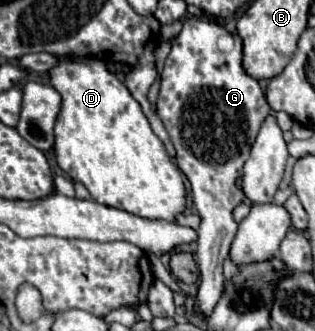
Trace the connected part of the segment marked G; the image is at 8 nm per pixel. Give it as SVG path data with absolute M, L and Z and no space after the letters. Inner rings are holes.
M196 17L184 19L182 33L174 39L172 51L160 75L160 95L156 103L156 113L170 135L170 141L176 149L176 163L192 185L194 207L202 217L196 251L196 261L200 267L198 311L210 315L222 295L222 263L230 255L230 243L234 241L234 235L238 231L238 223L234 221L232 211L246 199L246 195L242 195L242 167L250 155L250 147L258 135L264 117L270 113L270 105L266 103L262 87L242 67L242 39L212 21L202 21Z

